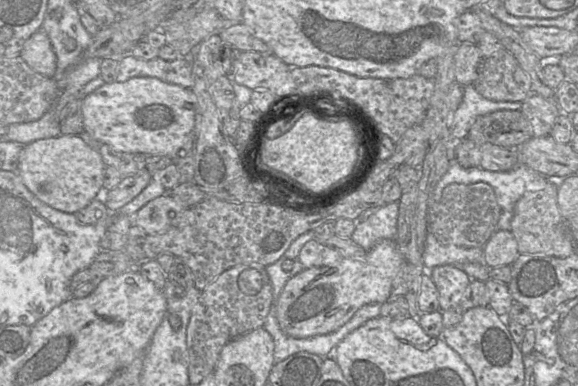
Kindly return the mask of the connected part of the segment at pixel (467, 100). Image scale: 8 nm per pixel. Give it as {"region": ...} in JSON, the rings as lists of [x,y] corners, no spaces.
{"region":[[[473,84],[465,85],[462,101],[453,116],[451,133],[455,140],[462,140],[467,137],[470,127],[478,117],[498,110],[520,111],[520,109],[520,102],[488,100],[475,89]]]}

